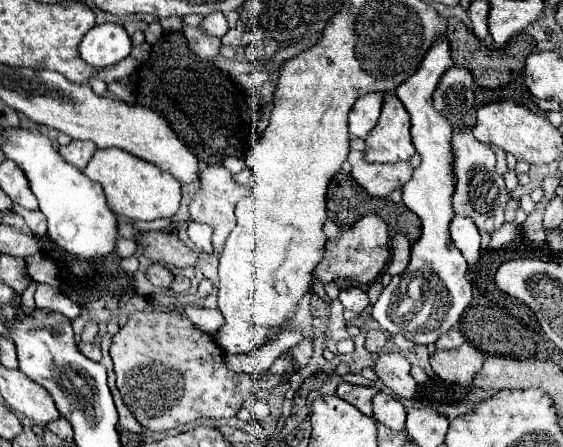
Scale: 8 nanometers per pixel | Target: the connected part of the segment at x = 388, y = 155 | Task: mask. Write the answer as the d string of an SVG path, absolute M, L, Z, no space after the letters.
M394 94L384 96L380 120L364 142L366 162L400 162L414 156L408 112Z

